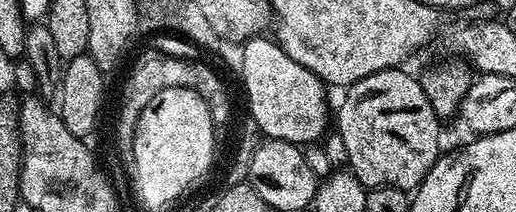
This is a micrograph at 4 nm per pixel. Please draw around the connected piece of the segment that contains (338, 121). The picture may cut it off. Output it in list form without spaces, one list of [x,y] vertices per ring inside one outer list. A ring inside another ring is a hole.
[[[404,68],[375,71],[375,75],[367,75],[354,85],[344,90],[345,98],[341,106],[335,109],[335,129],[343,139],[343,147],[347,147],[347,165],[366,190],[378,189],[380,185],[416,190],[421,180],[431,171],[431,167],[442,156],[441,125],[435,115],[427,95],[423,91],[420,80],[416,76],[404,73]]]

